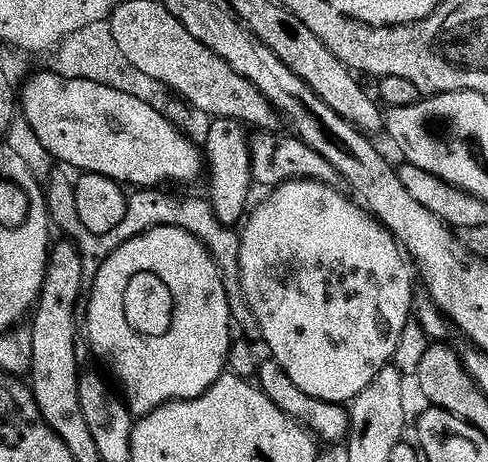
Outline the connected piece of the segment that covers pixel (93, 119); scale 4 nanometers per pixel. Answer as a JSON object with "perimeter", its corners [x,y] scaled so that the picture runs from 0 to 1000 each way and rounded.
{"perimeter":[[[100,152],[70,156],[47,177],[45,199],[41,190],[41,251],[121,357],[137,355],[127,357],[137,366],[160,364],[162,374],[195,372],[252,403],[311,407],[340,403],[346,390],[381,398],[418,372],[416,323],[398,312],[338,240],[314,236],[303,221],[279,212],[275,201],[258,201],[213,177],[131,169]]]}

